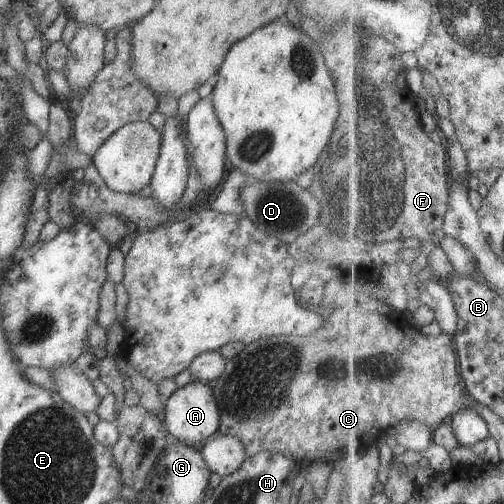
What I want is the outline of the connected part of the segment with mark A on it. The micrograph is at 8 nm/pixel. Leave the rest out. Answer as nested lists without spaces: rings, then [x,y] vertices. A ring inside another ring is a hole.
[[[193,380],[176,388],[165,399],[164,429],[185,445],[199,447],[206,439],[217,433],[219,423],[219,409],[212,390],[203,381]]]

